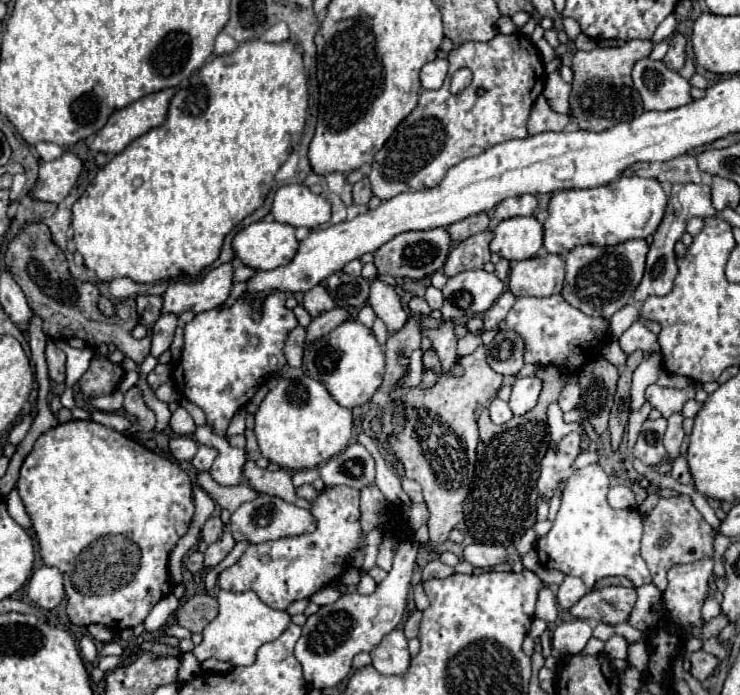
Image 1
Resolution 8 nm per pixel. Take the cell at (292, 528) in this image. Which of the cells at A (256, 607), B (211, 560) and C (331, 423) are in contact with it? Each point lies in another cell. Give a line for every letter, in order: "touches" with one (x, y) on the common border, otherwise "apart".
A: apart
B: touches (231, 534)
C: apart

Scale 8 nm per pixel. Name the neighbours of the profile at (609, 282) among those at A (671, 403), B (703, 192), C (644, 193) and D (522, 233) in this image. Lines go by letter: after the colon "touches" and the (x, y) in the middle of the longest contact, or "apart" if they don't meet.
A: apart
B: touches (643, 273)
C: touches (603, 245)
D: apart

